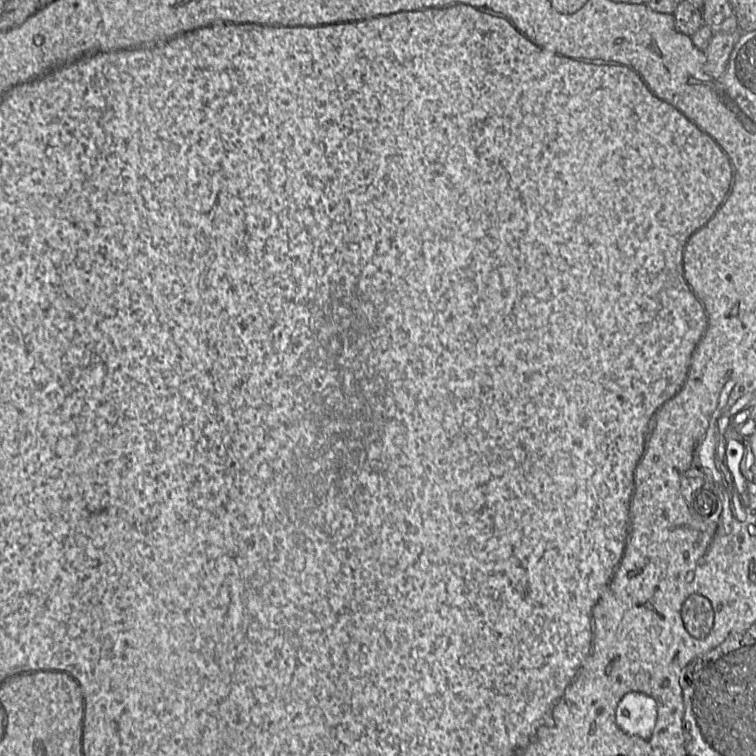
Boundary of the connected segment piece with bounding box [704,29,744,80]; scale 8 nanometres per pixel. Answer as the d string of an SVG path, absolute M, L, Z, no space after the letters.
M739 29L714 33L709 45L704 50L706 56L704 70L714 80L724 74L729 56L742 33L744 32Z

